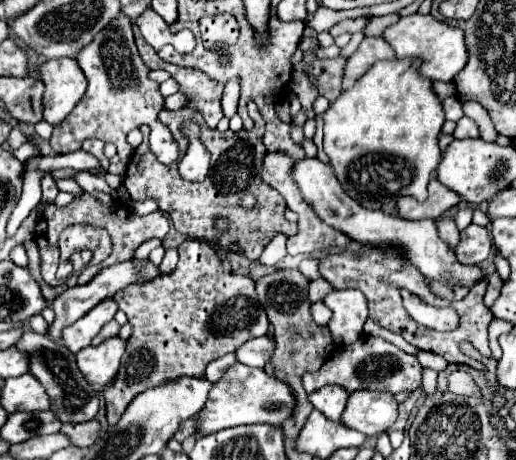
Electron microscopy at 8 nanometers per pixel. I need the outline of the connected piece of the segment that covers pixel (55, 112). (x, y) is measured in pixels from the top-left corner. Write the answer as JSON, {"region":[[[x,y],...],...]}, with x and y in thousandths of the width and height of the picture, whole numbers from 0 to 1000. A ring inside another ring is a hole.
{"region":[[[136,126],[93,130],[85,143],[78,143],[78,161],[81,161],[81,178],[89,187],[89,200],[85,200],[85,261],[101,274],[112,274],[128,261],[128,252],[159,217],[159,209],[167,200],[167,170],[163,170],[151,135],[136,130]]]}

